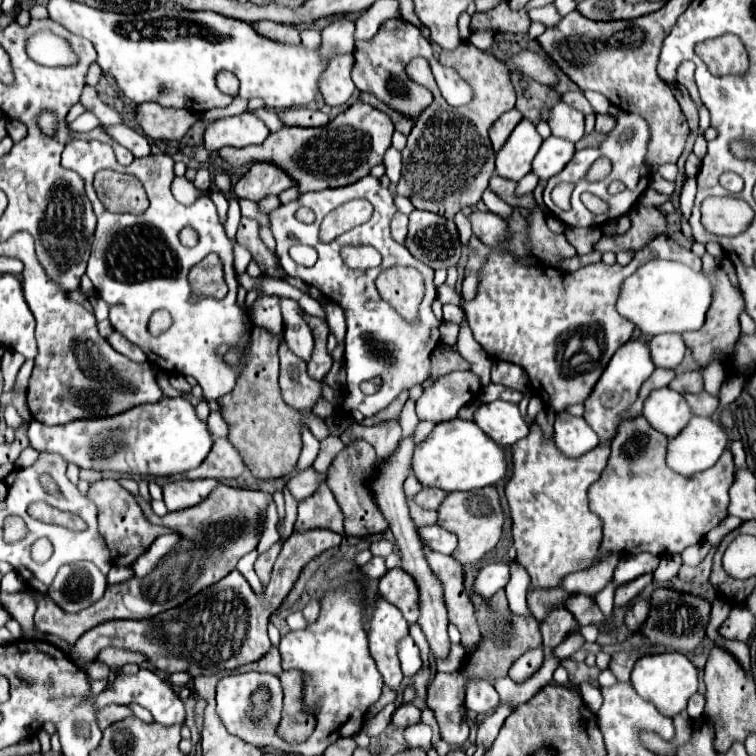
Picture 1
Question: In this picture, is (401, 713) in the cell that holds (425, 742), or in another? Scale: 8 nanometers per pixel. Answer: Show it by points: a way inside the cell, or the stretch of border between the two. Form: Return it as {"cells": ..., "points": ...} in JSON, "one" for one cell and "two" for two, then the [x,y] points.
{"cells":"two","points":[[404,729],[407,728],[407,726],[418,724],[420,721],[424,720]]}

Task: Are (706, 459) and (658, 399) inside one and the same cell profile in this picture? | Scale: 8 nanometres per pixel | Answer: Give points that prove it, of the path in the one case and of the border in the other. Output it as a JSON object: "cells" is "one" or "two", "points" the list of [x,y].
{"cells":"two","points":[[668,439],[677,436],[677,434],[681,430],[683,430],[685,426],[687,426],[689,420],[691,420],[691,418],[694,416]]}

